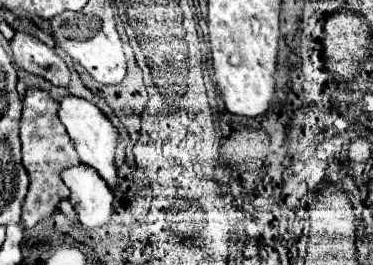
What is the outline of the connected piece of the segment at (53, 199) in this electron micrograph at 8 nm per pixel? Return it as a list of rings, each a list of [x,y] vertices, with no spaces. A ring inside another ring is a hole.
[[[27,87],[25,99],[23,99],[21,133],[19,133],[21,143],[23,143],[23,167],[29,175],[29,191],[21,205],[21,209],[23,209],[21,223],[23,223],[25,231],[35,227],[39,221],[53,215],[55,211],[59,211],[59,203],[63,199],[69,199],[69,195],[71,195],[67,185],[61,179],[61,171],[65,171],[73,165],[81,165],[75,145],[69,139],[63,123],[59,121],[57,111],[59,111],[59,103],[45,89]]]

